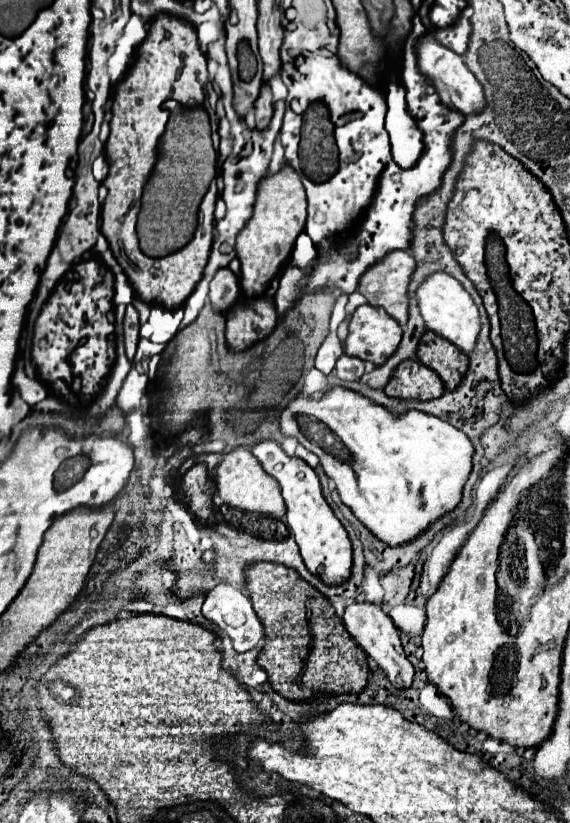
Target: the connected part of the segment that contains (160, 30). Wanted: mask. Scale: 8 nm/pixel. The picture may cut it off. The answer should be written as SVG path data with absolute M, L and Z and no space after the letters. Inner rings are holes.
M157 16L157 20L149 24L145 44L141 44L135 64L113 94L113 118L109 122L111 134L105 144L111 168L103 182L109 194L103 204L101 232L107 238L113 256L125 268L137 298L169 310L181 308L199 284L211 252L213 222L199 222L193 240L181 248L181 252L173 252L173 256L165 256L161 260L147 258L139 250L135 224L143 188L155 168L155 148L159 146L159 138L163 136L169 120L169 110L161 108L161 104L177 100L185 108L201 108L207 98L207 76L207 60L201 56L201 48L197 48L195 28L175 16Z

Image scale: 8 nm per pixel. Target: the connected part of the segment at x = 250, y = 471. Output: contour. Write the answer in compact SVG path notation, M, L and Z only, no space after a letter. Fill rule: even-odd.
M237 448L237 450L225 454L221 466L215 472L215 488L217 488L217 494L221 496L221 500L231 508L261 514L261 516L271 516L277 520L281 520L287 512L279 484L263 470L261 462L249 450Z

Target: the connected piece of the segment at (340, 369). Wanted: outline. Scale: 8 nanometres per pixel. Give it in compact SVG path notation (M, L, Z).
M343 354L343 356L337 360L335 370L337 370L337 376L339 376L341 380L359 380L359 378L363 376L363 372L365 372L365 364L363 364L363 360L349 358L349 356Z

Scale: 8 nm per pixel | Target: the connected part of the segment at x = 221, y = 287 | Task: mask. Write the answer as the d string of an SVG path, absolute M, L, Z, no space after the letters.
M221 268L221 272L215 274L211 282L211 292L209 292L209 304L213 312L217 314L229 312L229 308L237 304L239 294L241 294L241 288L235 274L229 268Z

